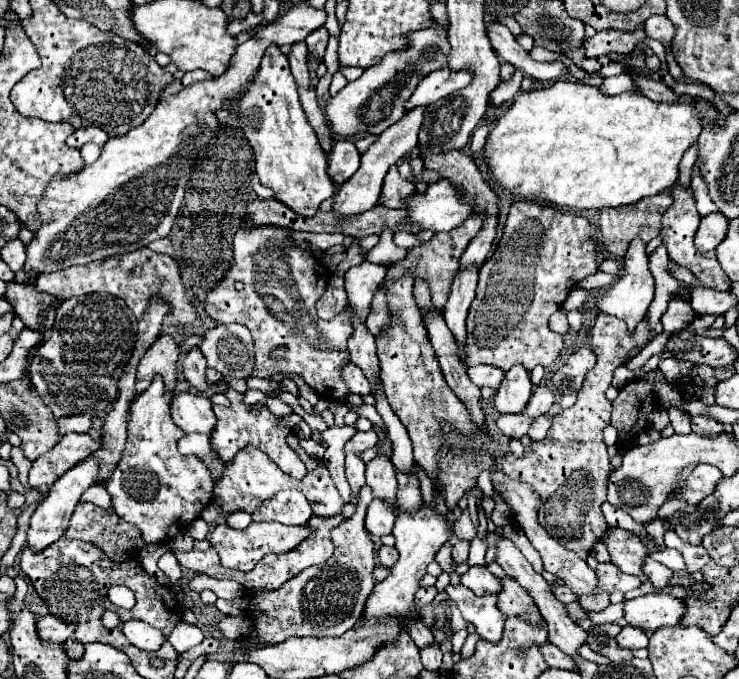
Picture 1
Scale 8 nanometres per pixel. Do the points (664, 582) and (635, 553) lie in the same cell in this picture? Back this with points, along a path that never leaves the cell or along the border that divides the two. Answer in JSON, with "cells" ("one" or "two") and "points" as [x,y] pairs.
{"cells":"two","points":[[647,580],[647,576],[646,574],[644,574],[643,567],[645,566],[646,560],[649,557]]}

